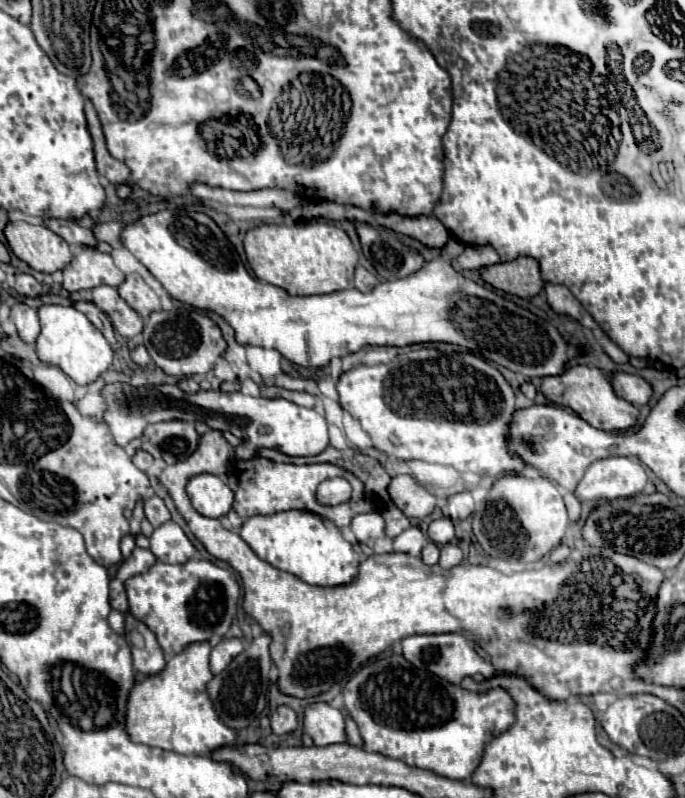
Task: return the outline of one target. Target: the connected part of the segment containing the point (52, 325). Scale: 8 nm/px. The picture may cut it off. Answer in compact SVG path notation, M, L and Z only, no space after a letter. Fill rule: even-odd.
M42 304L38 308L38 316L42 332L36 340L36 352L44 364L60 368L80 386L94 382L102 372L108 370L108 366L114 360L114 350L110 342L104 338L104 334L100 334L100 330L94 328L82 312L78 312L72 306Z

